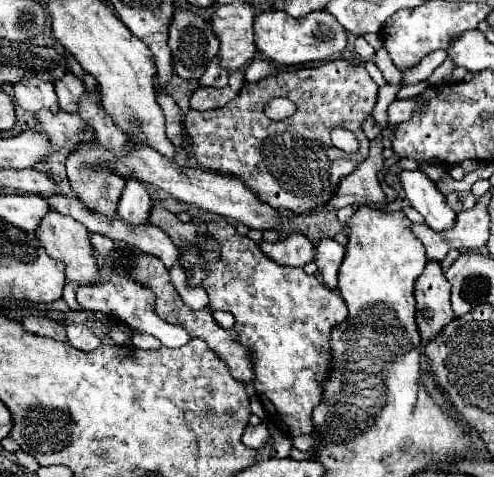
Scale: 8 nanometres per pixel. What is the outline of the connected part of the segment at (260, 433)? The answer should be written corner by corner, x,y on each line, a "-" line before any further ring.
249,424
243,432
243,444
249,448
255,448
255,450
263,448
267,440
269,440
269,430
265,424
259,424
259,426

